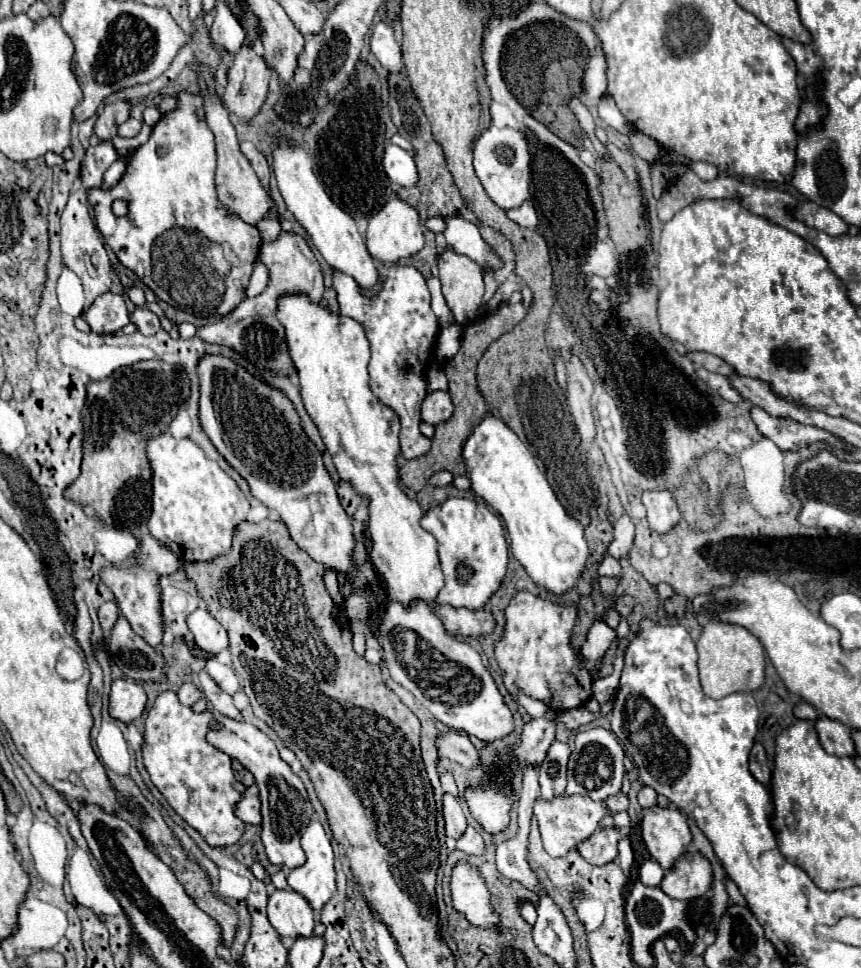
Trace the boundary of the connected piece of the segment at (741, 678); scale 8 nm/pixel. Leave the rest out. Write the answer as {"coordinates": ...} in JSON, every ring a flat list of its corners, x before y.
{"coordinates":[[712,619,702,627,702,633,696,641,696,651,698,651,700,685,708,697,720,699,736,691,754,691,762,687,766,665,764,647,758,641,758,637,754,637,748,629]]}

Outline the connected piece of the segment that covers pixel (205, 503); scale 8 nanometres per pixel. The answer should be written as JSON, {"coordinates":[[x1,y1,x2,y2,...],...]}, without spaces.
{"coordinates":[[162,433,148,441,146,453,154,471,150,535,184,561,212,561,228,553,232,533,246,521,250,509,238,483,190,439,174,439,170,433]]}

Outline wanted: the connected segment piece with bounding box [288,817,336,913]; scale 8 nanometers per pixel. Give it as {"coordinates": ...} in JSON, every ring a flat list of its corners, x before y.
{"coordinates":[[318,817,312,819,310,825,306,827,306,831,302,835,302,849,306,853,306,863,300,865,300,867,294,867,288,873,288,885,294,891,298,891,300,895,304,895,308,899,308,903,312,905,312,909,316,913,320,913,324,903,328,903,328,899,334,895,336,881,334,881,334,851,332,851,332,845,330,845,330,837,326,835]]}

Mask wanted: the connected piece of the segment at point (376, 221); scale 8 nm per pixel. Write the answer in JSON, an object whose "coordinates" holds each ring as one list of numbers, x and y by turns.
{"coordinates":[[398,195,390,199,368,223,366,231,366,247,372,259,382,261,382,263,398,263,400,259,406,259,414,253,418,253,424,247,424,235,422,235,422,225,420,225,420,215,418,211,402,201]]}

